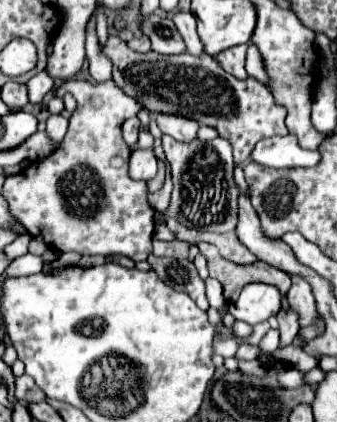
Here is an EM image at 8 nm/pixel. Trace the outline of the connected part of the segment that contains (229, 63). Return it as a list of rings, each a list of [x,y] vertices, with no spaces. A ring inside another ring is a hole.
[[[242,44],[242,46],[234,46],[234,48],[228,48],[224,50],[220,56],[216,56],[216,60],[220,62],[220,66],[230,72],[232,76],[236,78],[246,78],[246,70],[244,70],[244,64],[246,64],[246,50],[248,50],[248,44]]]

